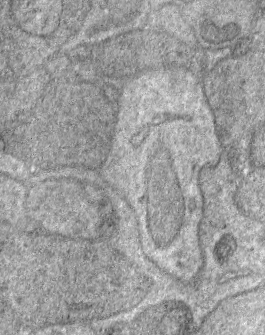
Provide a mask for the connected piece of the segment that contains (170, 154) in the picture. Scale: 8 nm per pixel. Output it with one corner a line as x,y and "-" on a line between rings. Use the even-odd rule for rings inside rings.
163,66
125,80
117,105
110,150
98,171
133,208
145,255
161,270
185,283
194,281
203,266
199,241
204,207
200,171
217,165
223,150
201,75
185,67

